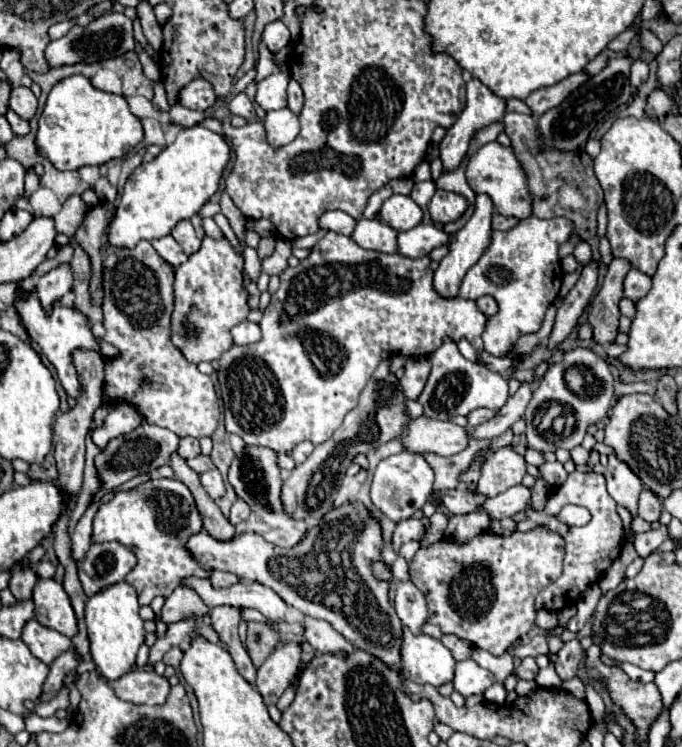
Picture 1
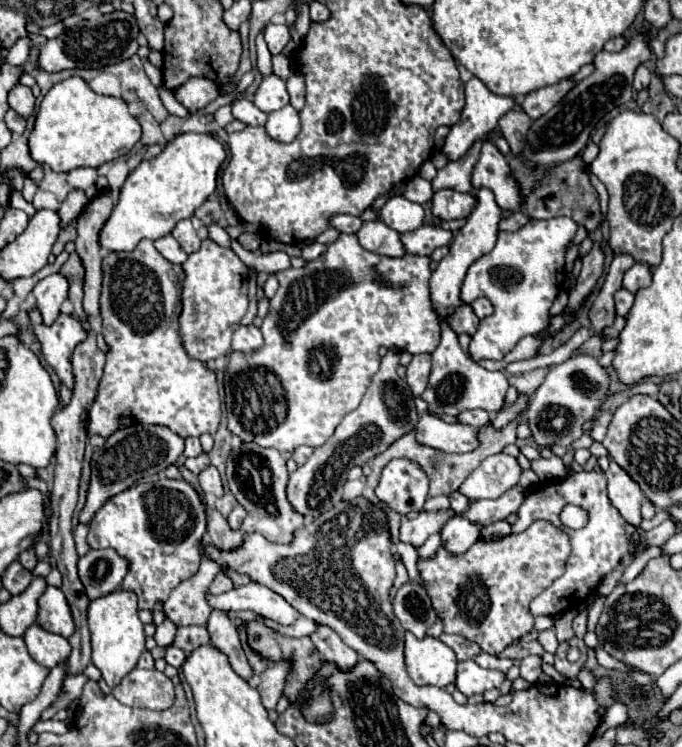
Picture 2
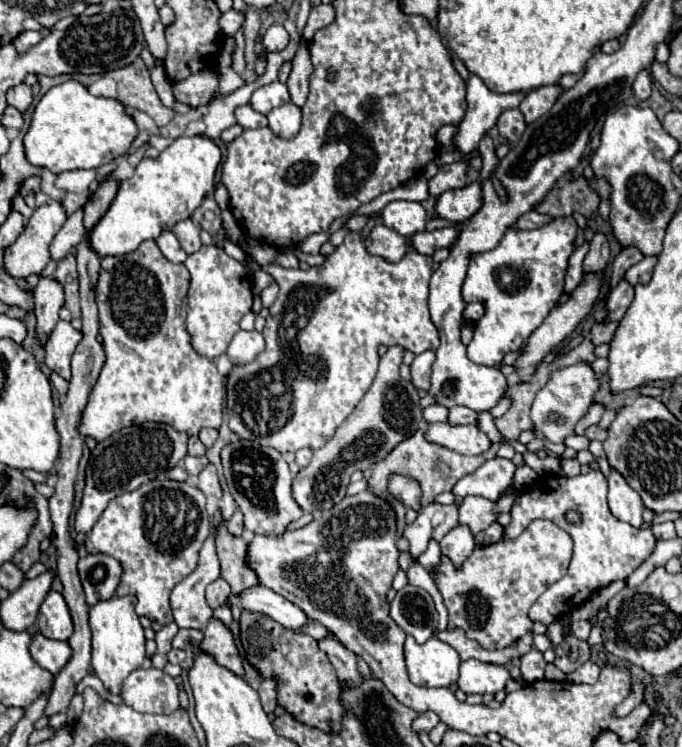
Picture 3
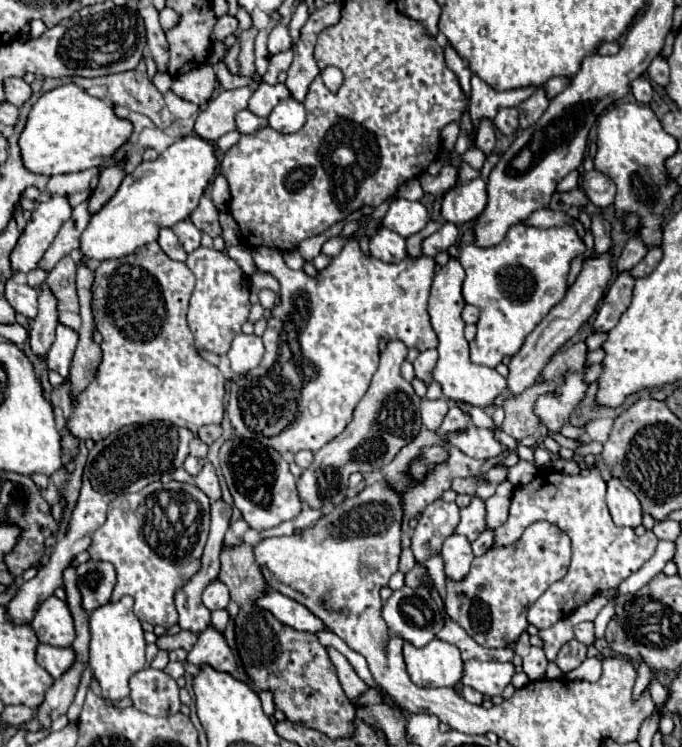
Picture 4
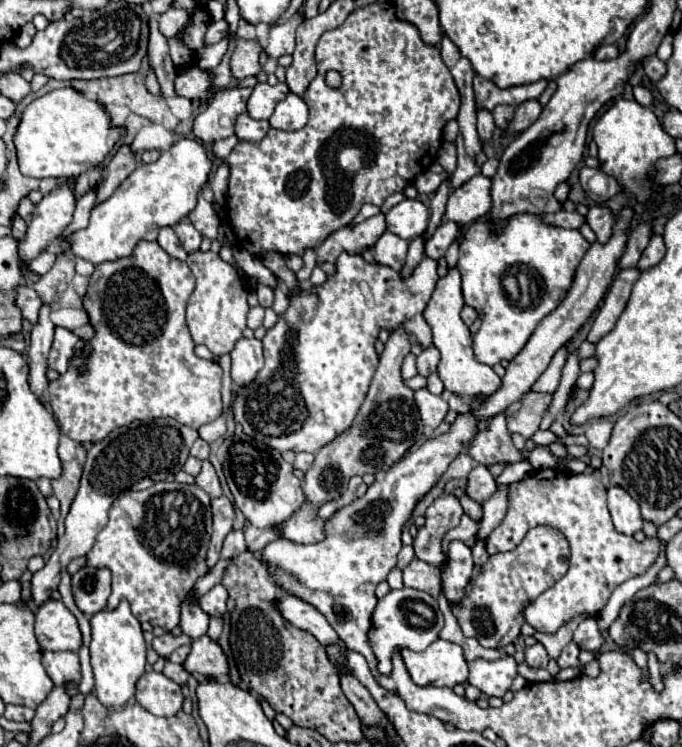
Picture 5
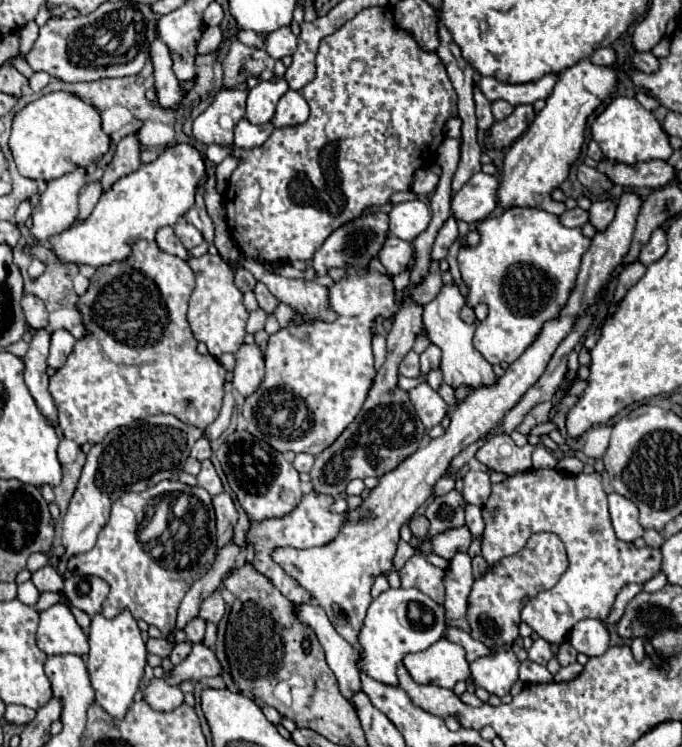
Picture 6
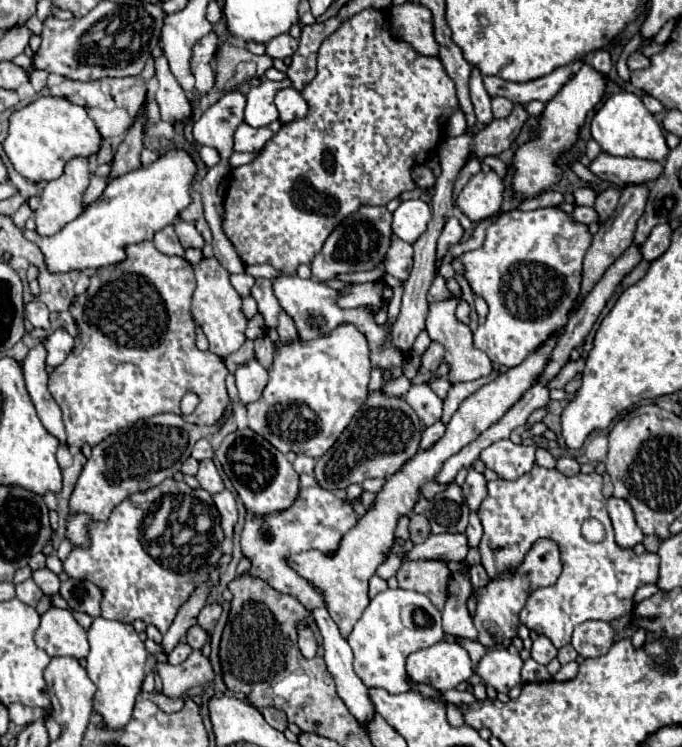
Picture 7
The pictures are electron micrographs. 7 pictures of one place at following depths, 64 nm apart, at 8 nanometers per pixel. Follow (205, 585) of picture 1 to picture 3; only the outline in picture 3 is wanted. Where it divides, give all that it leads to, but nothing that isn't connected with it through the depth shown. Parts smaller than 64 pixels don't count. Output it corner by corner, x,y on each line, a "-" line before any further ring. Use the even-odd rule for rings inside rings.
258,584
256,588
244,590
240,596
230,596
228,606
230,604
236,604
238,608
250,610
250,612
264,612
272,616
276,622
280,622
284,628
292,628
292,630
298,630
304,624
312,622
296,604
272,592
270,588
264,588
262,584

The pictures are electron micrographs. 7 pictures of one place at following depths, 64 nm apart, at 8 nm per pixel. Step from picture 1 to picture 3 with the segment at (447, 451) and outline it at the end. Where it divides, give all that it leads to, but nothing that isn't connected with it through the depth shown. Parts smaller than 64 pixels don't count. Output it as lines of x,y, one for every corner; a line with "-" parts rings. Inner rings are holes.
428,424
426,438
466,456
480,456
492,446
490,438
482,430
478,430
478,426

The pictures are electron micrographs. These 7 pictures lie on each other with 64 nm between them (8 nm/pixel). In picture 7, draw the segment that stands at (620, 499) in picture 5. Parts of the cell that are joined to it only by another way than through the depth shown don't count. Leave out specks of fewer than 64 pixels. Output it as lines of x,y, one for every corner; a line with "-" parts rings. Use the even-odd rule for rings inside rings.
608,498
608,514
616,532
616,544
620,548
634,548
644,540
644,534
640,532
634,512
626,500
620,498

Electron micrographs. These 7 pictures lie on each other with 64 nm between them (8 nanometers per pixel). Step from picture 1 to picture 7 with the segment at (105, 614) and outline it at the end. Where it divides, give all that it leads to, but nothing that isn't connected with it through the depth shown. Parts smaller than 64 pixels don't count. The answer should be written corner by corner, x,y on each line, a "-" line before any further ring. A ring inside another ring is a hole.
102,616
94,618
88,630
88,644
90,644
90,654
86,658
88,660
86,672
98,688
94,694
94,712
102,716
108,728
120,730
128,724
136,696
142,690
148,652
144,648
144,642
138,638
136,630
130,624
106,620

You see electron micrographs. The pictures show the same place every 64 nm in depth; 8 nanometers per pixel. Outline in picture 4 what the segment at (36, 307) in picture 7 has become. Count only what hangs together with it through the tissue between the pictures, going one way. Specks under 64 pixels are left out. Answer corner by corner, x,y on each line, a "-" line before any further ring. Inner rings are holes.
10,280
4,294
8,296
8,302
12,304
12,308
16,308
16,312
24,314
26,318
36,318
38,292
34,288
30,288
28,284
16,284
14,280

